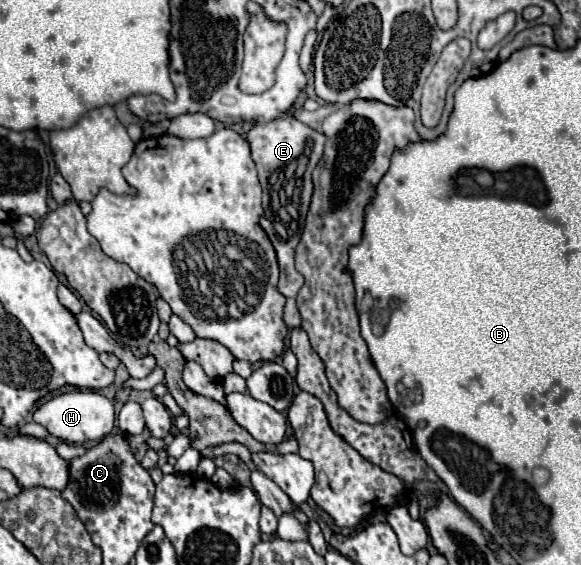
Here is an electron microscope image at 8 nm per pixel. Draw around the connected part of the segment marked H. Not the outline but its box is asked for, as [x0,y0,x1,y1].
[33,390,115,444]

